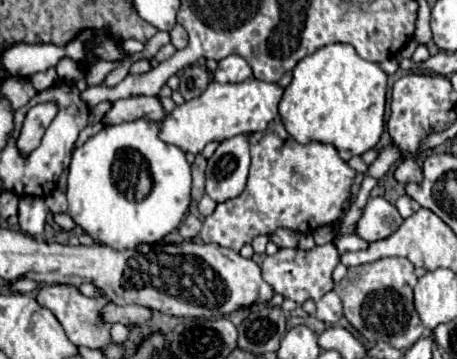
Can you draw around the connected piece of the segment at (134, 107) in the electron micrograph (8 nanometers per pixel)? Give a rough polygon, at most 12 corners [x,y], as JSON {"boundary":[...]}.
{"boundary":[[158,97],[118,99],[104,123],[114,125],[148,117],[166,119]]}

